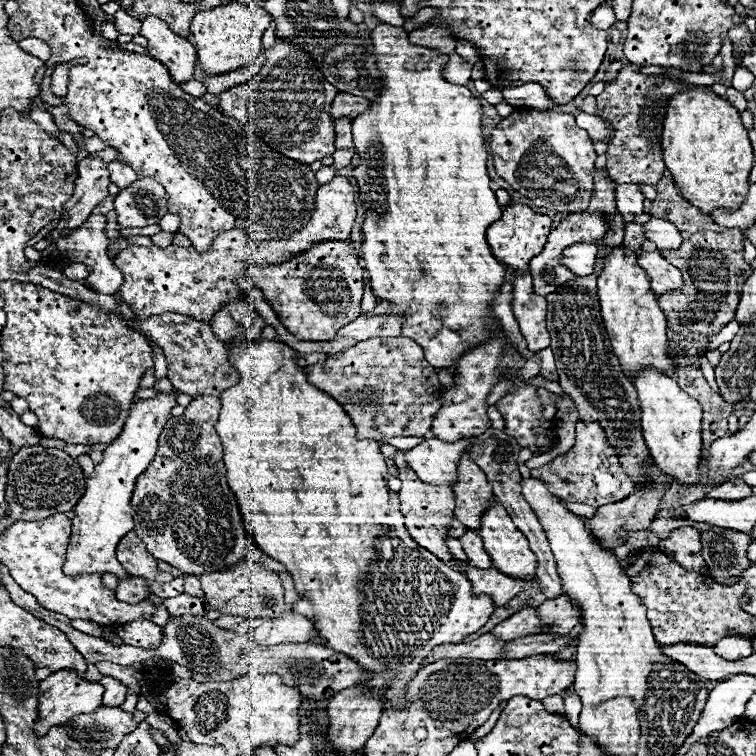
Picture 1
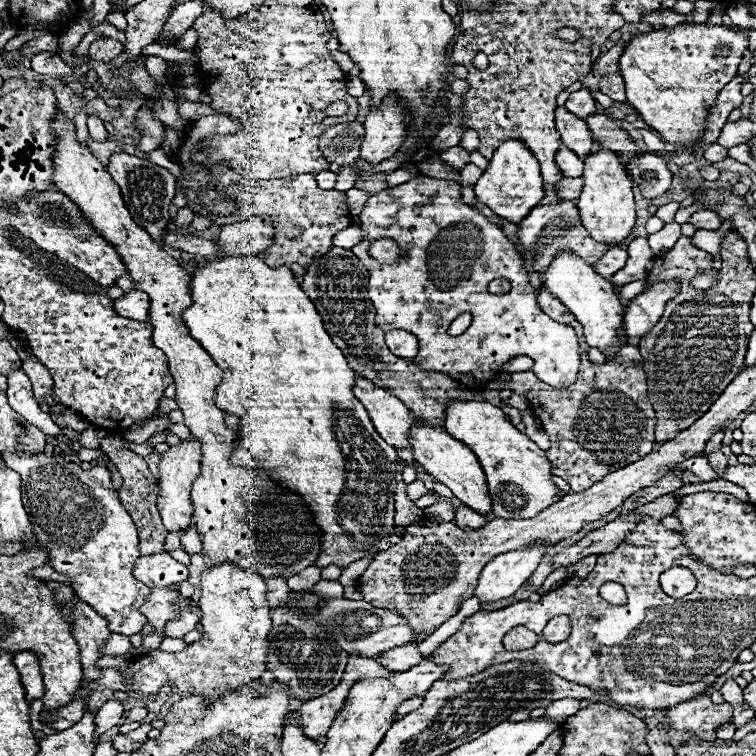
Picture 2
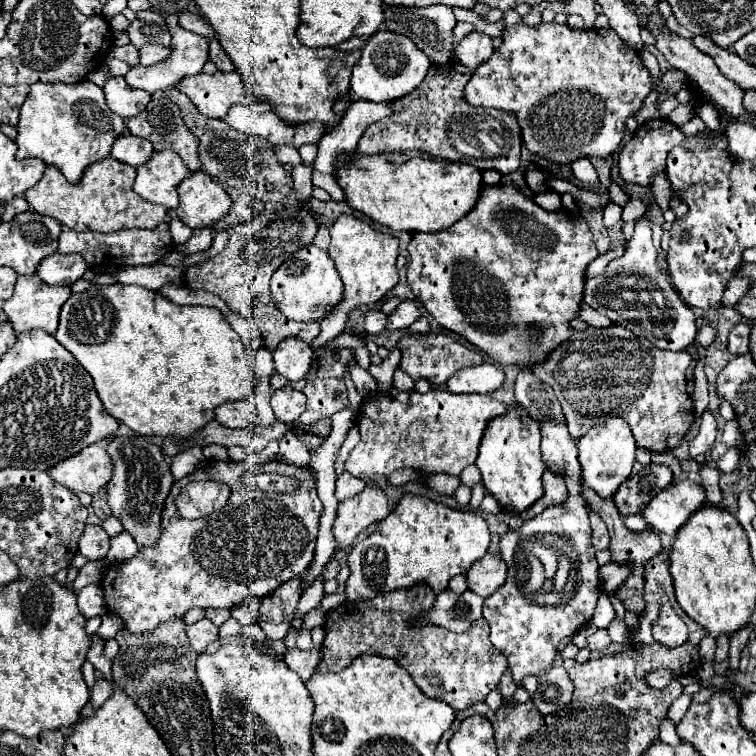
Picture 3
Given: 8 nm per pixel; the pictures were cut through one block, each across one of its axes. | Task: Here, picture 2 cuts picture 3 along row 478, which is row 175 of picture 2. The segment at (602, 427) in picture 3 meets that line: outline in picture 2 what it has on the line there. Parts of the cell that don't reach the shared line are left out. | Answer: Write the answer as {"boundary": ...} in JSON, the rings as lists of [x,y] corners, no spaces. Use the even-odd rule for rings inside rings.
{"boundary":[[[598,150],[596,154],[588,156],[584,162],[584,190],[578,198],[578,210],[584,228],[596,242],[606,242],[608,246],[624,246],[624,240],[630,236],[636,210],[634,210],[634,194],[632,194],[632,180],[626,176],[626,170],[620,158],[610,150]]]}

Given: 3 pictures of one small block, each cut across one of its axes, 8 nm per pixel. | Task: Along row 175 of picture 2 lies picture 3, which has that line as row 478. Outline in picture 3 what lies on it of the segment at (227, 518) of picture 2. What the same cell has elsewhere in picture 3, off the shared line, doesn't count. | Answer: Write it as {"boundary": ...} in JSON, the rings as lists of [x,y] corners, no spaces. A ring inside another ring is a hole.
{"boundary":[[[104,442],[90,444],[84,452],[54,464],[50,468],[50,476],[72,492],[96,494],[104,484],[108,484],[112,474],[112,462],[102,444]]]}

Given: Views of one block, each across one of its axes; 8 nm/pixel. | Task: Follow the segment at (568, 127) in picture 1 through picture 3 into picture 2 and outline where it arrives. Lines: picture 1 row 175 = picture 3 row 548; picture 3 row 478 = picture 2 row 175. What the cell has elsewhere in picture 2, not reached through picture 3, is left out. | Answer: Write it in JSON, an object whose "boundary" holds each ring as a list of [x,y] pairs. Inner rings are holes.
{"boundary":[[[568,148],[558,150],[556,164],[558,164],[560,172],[564,176],[568,176],[568,178],[578,178],[582,174],[582,166],[584,166],[584,162],[572,150],[568,150]]]}

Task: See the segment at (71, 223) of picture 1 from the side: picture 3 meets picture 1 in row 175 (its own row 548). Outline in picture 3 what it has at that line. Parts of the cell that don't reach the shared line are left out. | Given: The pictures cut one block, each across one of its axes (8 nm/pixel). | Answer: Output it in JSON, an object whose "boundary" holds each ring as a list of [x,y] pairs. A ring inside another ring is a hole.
{"boundary":[[[88,524],[84,528],[82,538],[78,540],[78,552],[86,558],[86,560],[102,560],[108,552],[108,534],[102,526],[98,524]]]}

